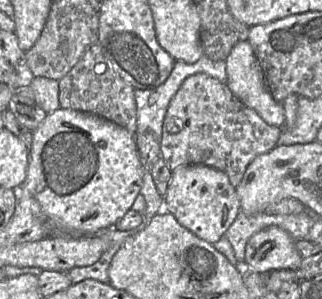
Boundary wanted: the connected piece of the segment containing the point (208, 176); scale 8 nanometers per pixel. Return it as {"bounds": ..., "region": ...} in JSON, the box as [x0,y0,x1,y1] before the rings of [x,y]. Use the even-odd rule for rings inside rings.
{"bounds":[164,164,240,244],"region":[[[203,164],[182,165],[172,170],[164,198],[164,210],[174,215],[180,225],[200,239],[213,244],[233,223],[240,210],[240,201],[228,176]]]}

